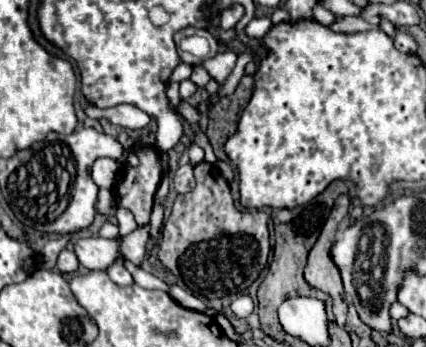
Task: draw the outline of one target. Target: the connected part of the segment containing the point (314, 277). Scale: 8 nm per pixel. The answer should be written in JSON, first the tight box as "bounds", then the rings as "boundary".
{"bounds":[304,196,350,326],"boundary":[[[344,196],[344,202],[342,200],[336,202],[336,206],[332,208],[332,212],[318,236],[318,242],[312,246],[312,250],[308,254],[308,264],[304,270],[304,280],[312,288],[326,292],[334,300],[332,312],[336,316],[338,326],[344,326],[344,322],[346,322],[348,304],[344,302],[344,288],[342,288],[340,272],[336,272],[336,266],[332,264],[332,258],[328,256],[328,252],[330,252],[332,240],[336,238],[336,228],[348,212],[348,206],[350,206],[348,196]]]}

